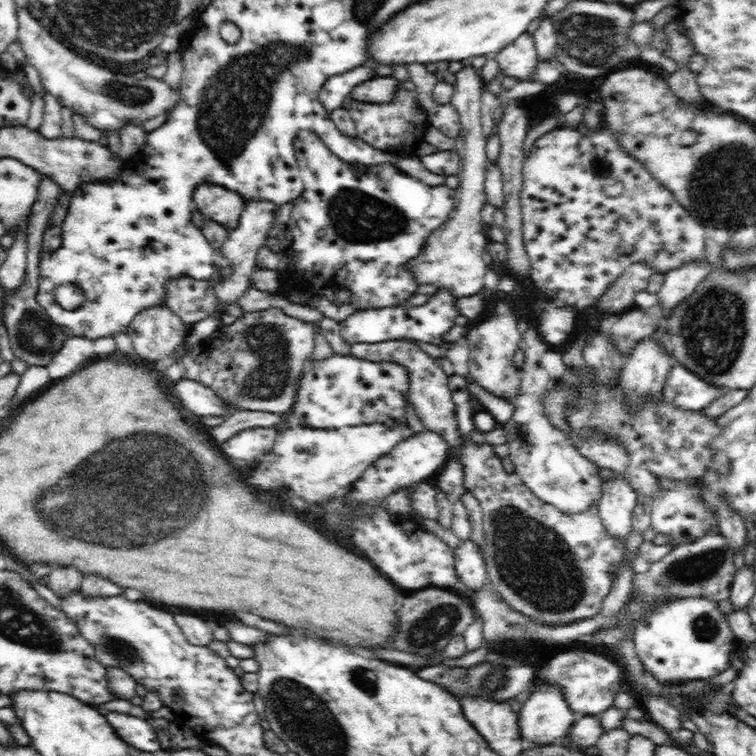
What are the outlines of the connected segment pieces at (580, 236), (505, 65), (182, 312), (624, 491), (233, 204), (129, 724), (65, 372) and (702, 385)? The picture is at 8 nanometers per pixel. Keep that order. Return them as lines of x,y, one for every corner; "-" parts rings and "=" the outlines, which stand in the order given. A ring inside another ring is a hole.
601,125
595,131
589,129
584,134
579,129
556,127
540,136
530,148
528,156
525,156
520,202
523,217
522,242
526,247
528,257
530,257
531,281
534,282
534,285
552,292
554,299
561,305
578,306
578,308
586,308
590,304
594,306
597,299
632,263
646,263
648,267
654,267
657,272
664,274
690,261
706,261
704,257
704,238
710,230
690,216
689,212
674,199
673,193
668,188
660,186
650,176
648,170
618,144
618,139
616,139
614,133
610,132
608,128
604,128
604,125
=
521,34
514,42
506,45
494,55
499,64
499,71
504,76
528,81
534,68
538,66
538,54
532,35
=
183,276
166,284
166,305
190,326
222,308
208,282
=
619,474
602,482
602,498
599,500
599,517
606,534
612,538
623,538
632,530
632,512
637,492
=
200,184
194,190
192,204
205,219
218,222
232,230
238,228
244,198
238,192
219,187
218,184
=
108,712
105,717
116,735
139,751
153,753
166,747
163,736
145,718
120,712
=
69,335
62,348
58,350
52,360
45,366
50,378
59,380
76,372
88,362
102,357
115,355
117,352
114,337
88,337
=
677,364
670,370
661,394
666,403
684,410
700,411
716,397
722,396
726,388
714,386
700,379
684,365

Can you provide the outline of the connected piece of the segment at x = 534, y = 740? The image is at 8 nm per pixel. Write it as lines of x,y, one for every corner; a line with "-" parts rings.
540,680
537,683
540,688
530,694
530,698
518,712
518,727
520,727
522,738
530,741
532,746
552,745
560,738
567,736
574,721
582,716
570,709
563,690
556,683
546,683

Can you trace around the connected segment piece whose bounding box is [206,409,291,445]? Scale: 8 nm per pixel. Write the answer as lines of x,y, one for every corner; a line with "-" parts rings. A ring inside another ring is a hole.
235,410
231,415
227,415
224,422
216,427
210,427
208,436
213,442
220,445
234,434
250,428
278,428
287,426
290,416
276,414
273,412
262,412
254,410

